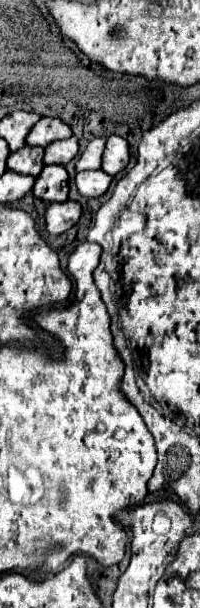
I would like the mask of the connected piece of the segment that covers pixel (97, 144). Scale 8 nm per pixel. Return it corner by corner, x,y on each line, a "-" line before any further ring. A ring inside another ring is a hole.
97,137
93,139
87,149
81,153
79,161
77,161
77,171
85,171
85,169
101,169
101,157
103,157
103,147
105,147
105,137

